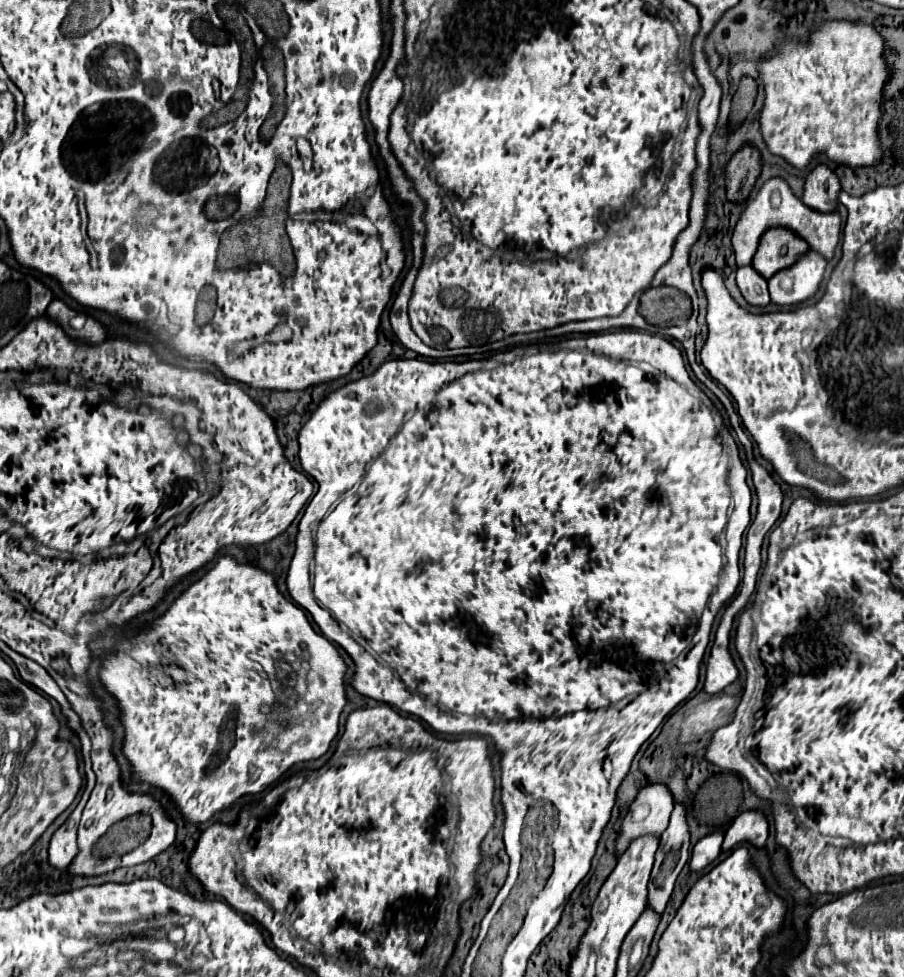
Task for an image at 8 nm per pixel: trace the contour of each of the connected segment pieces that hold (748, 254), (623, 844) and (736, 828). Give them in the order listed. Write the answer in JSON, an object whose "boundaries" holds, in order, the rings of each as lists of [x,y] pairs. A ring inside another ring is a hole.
{"boundaries":[[[[770,179],[764,183],[764,187],[760,189],[760,193],[754,197],[754,201],[748,201],[744,205],[744,213],[734,229],[732,235],[732,247],[734,247],[734,255],[736,255],[736,265],[744,267],[750,265],[760,237],[774,227],[784,227],[790,229],[794,235],[798,235],[800,239],[804,239],[814,251],[818,251],[826,261],[830,261],[834,257],[834,249],[840,241],[840,215],[834,213],[816,213],[810,207],[806,207],[794,193],[792,189],[786,185],[784,179]]],[[[646,785],[638,791],[630,805],[630,813],[622,819],[620,835],[616,839],[616,857],[620,857],[634,839],[642,835],[660,837],[668,827],[674,797],[664,785]]],[[[744,811],[738,815],[732,827],[726,831],[722,849],[730,851],[740,843],[750,843],[754,847],[764,847],[768,837],[768,823],[760,811]]]]}

